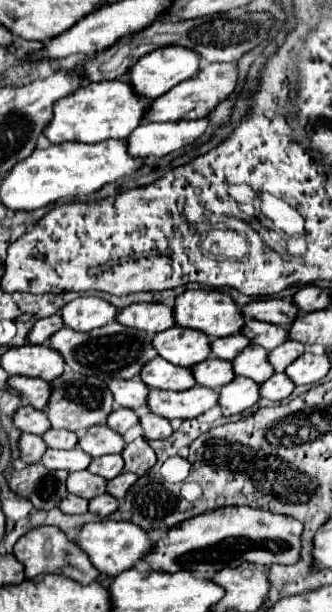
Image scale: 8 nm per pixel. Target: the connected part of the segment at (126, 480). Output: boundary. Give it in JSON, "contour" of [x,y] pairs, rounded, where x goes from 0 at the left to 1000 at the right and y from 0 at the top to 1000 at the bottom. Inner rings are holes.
{"contour":[[[361,773],[355,779],[343,779],[343,783],[325,786],[325,806],[343,809],[367,822],[373,812],[380,812],[380,806],[386,806],[386,799],[404,792],[410,783],[416,779],[404,773]]]}

